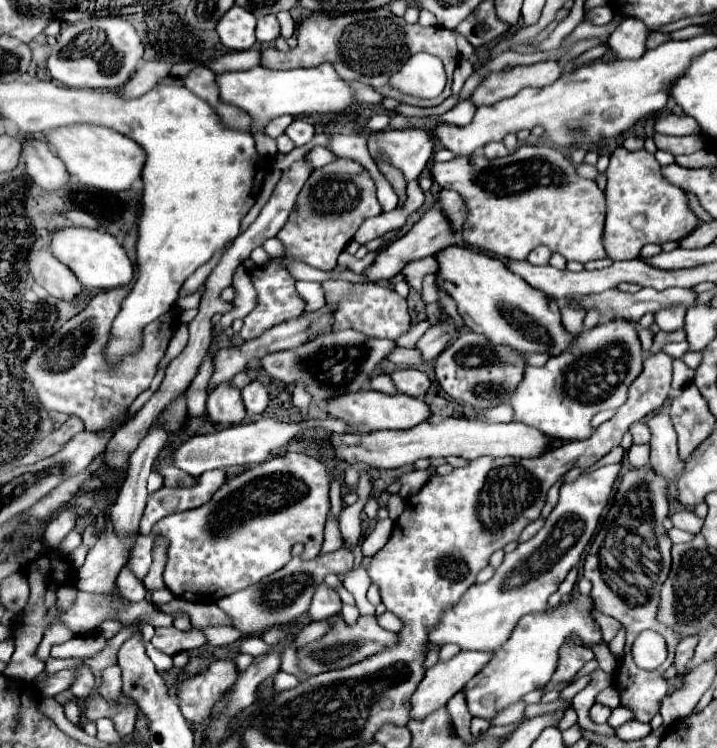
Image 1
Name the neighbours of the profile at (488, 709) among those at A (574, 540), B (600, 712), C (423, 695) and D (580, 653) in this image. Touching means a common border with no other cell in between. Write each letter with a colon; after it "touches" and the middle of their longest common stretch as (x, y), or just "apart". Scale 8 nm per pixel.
A: touches (517, 623)
B: apart
C: touches (478, 671)
D: touches (561, 649)

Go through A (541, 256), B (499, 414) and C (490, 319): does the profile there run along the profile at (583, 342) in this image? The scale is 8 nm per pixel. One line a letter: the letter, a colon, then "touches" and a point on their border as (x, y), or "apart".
A: apart
B: touches (512, 411)
C: touches (565, 347)

